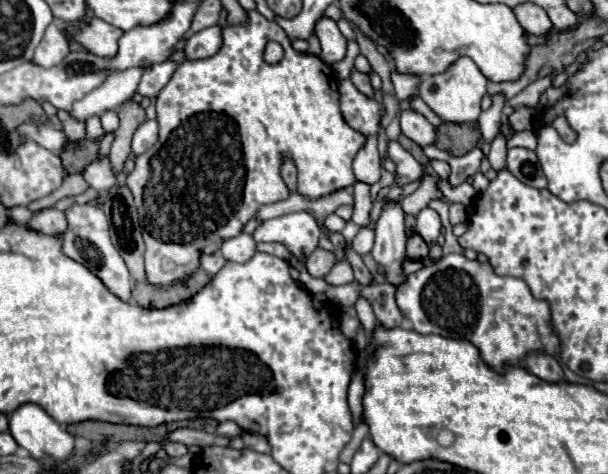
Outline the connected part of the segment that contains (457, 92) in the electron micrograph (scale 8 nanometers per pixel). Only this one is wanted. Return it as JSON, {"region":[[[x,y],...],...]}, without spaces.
{"region":[[[460,56],[444,72],[424,76],[420,96],[446,122],[476,122],[480,116],[480,100],[486,94],[486,82],[488,80],[476,66],[476,62],[468,56]]]}

